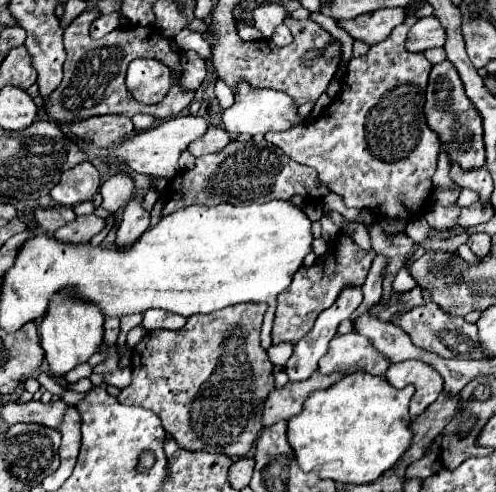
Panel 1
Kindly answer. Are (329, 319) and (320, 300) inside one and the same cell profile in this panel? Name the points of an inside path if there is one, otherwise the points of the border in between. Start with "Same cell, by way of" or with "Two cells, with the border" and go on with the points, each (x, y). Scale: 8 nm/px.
Two cells, with the border (306, 334), (312, 329), (316, 318), (324, 310), (331, 308), (332, 304), (335, 304), (336, 300), (339, 299), (341, 291), (346, 289)

